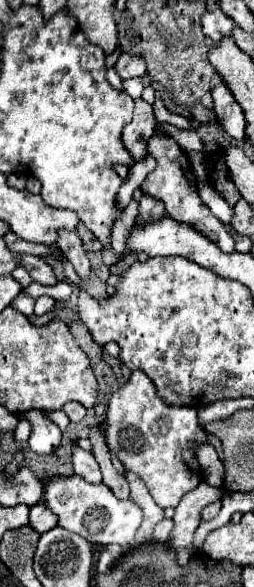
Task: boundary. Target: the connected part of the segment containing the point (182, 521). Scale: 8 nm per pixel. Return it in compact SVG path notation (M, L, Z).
M205 481L195 487L193 491L189 491L177 505L175 509L175 517L173 517L173 549L177 553L177 559L181 563L189 561L189 545L193 541L193 533L201 523L201 509L213 501L217 501L219 489L207 485Z

